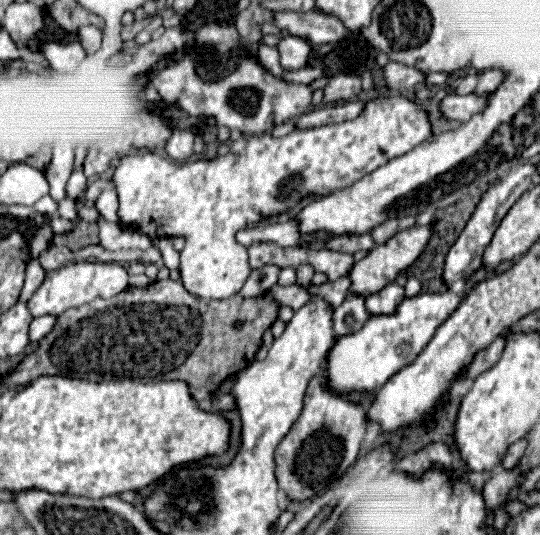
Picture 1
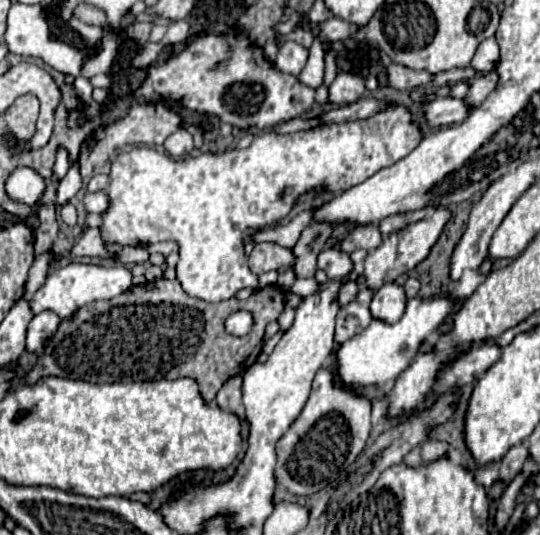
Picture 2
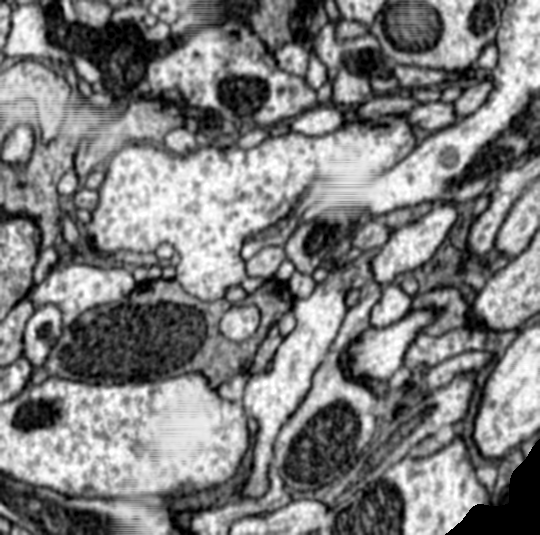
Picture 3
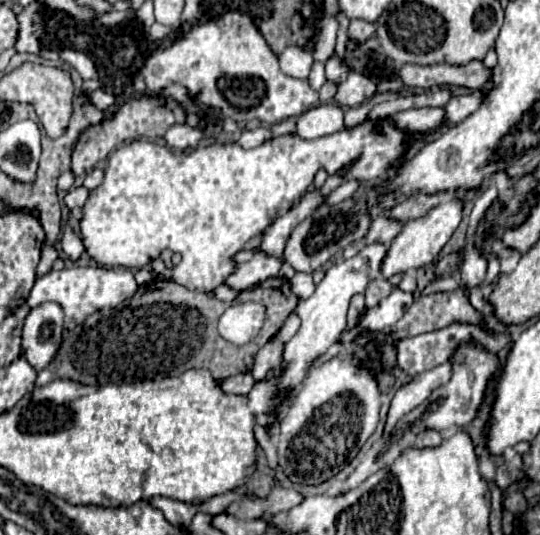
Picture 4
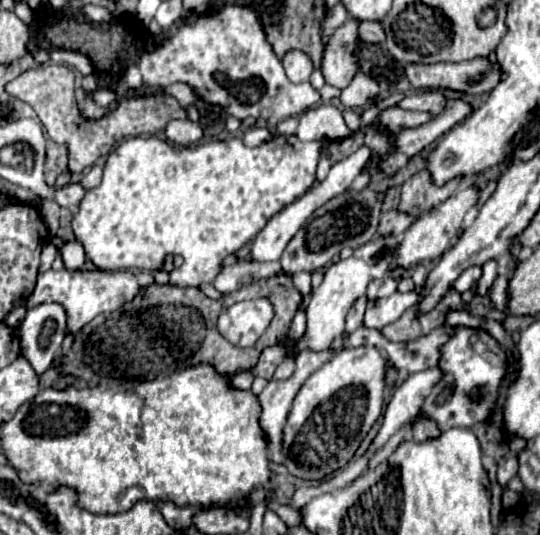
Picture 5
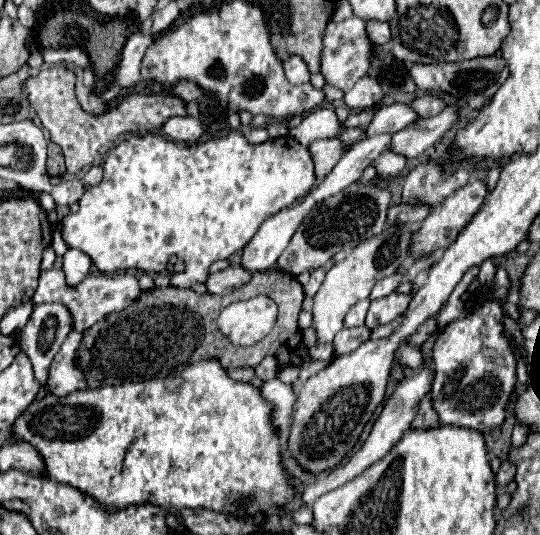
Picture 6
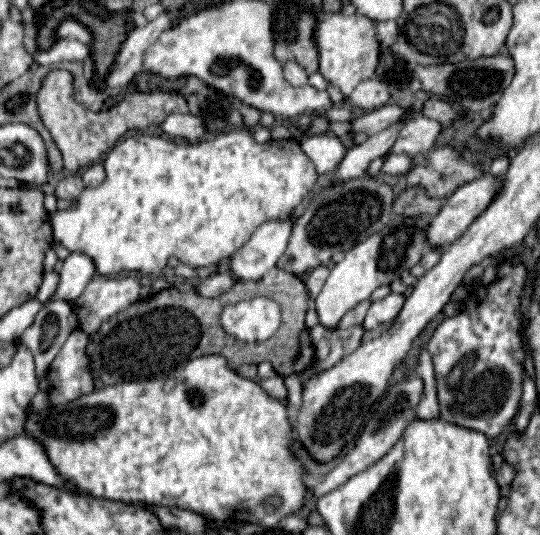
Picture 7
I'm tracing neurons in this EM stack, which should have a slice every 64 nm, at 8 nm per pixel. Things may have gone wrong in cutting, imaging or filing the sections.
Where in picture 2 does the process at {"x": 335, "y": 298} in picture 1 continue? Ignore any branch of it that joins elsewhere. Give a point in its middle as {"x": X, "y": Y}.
{"x": 348, "y": 293}

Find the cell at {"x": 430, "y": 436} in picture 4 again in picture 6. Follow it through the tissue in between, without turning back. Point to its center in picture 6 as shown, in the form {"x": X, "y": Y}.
{"x": 427, "y": 418}

